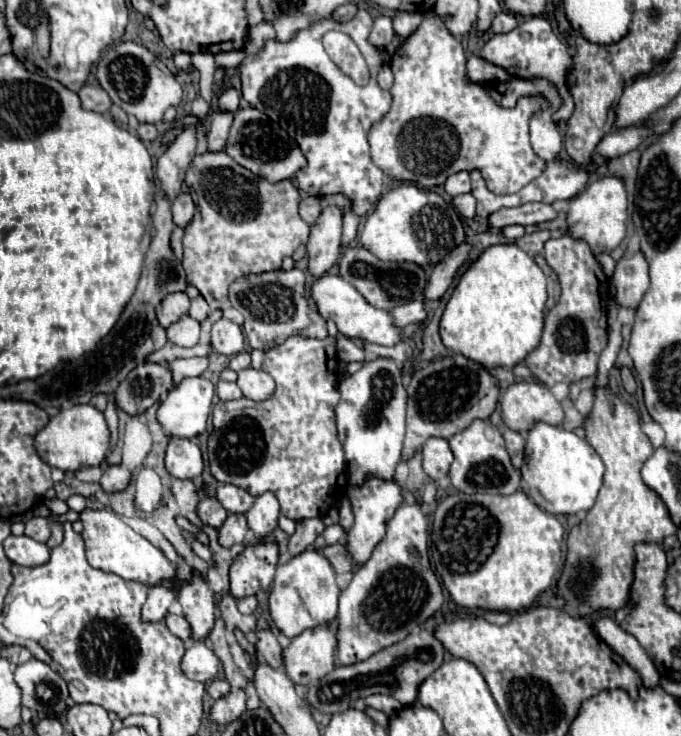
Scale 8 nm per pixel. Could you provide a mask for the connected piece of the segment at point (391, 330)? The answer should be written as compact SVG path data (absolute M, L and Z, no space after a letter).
M322 275L320 279L316 279L316 283L312 285L312 297L318 305L318 311L324 319L332 319L338 327L338 331L350 339L366 339L370 343L378 343L378 345L386 345L392 347L396 343L402 341L402 329L396 327L392 313L378 309L374 305L370 305L346 279L342 279L340 275Z

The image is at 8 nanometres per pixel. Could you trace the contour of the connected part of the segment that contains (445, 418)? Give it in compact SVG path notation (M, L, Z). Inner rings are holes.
M464 355L434 359L424 369L418 369L408 385L408 417L402 461L408 461L416 451L420 451L424 441L430 437L450 439L454 433L464 431L474 419L488 419L496 409L498 395L500 387L490 371Z

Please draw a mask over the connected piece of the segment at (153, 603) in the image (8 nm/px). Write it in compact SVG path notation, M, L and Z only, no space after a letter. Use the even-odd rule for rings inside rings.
M164 581L160 585L150 587L148 599L146 599L144 607L142 607L142 615L144 615L144 619L148 619L148 623L158 623L158 621L164 619L172 599L176 597L178 583L180 581Z

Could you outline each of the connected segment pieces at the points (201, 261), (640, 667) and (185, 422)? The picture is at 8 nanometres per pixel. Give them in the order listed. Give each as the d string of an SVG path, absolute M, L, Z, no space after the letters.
M206 151L202 155L194 155L188 171L186 185L190 195L198 207L198 219L194 219L184 229L184 271L186 281L194 285L200 295L210 301L228 301L228 287L234 279L248 273L264 273L276 271L282 265L282 259L292 255L300 243L308 241L310 225L306 225L298 215L300 191L292 185L290 179L280 183L268 183L252 175L252 171L240 167L226 151Z
M602 617L596 623L596 631L598 635L618 653L622 655L632 667L636 667L636 671L642 677L644 687L656 687L660 683L660 675L652 663L652 659L646 655L646 651L640 647L640 643L628 635L626 631L622 631L612 619Z
M188 377L182 379L168 397L158 407L158 423L162 425L164 433L168 437L196 437L206 431L208 417L212 411L212 399L214 399L214 385L206 377Z

